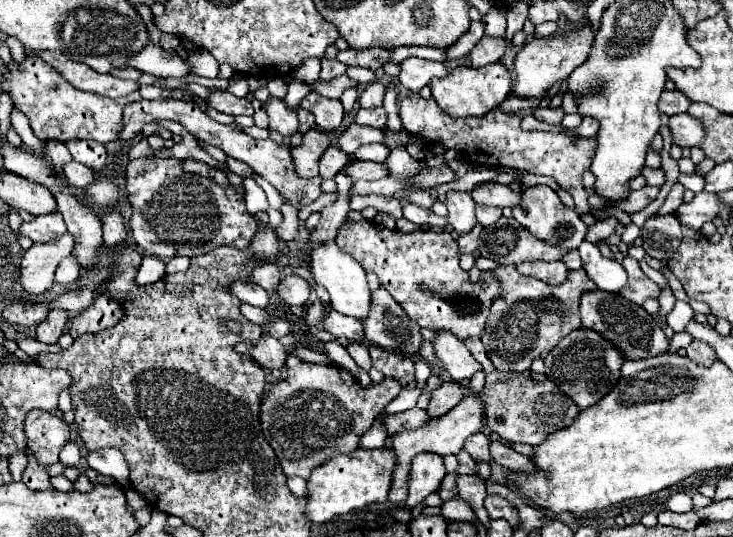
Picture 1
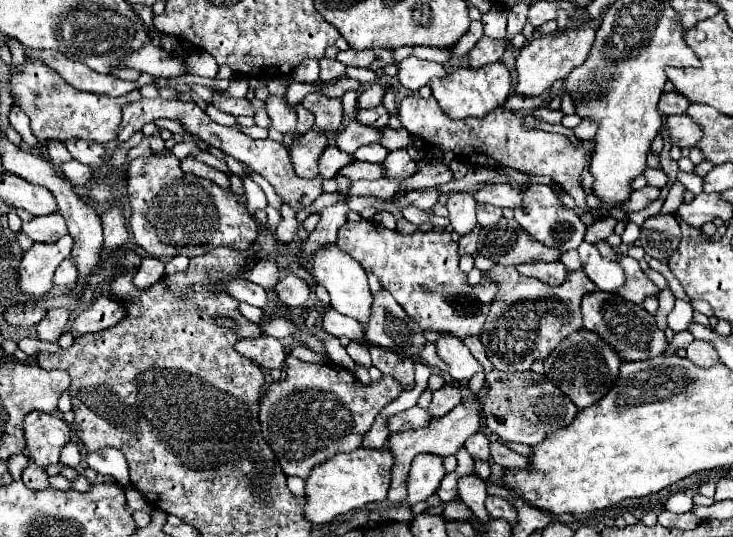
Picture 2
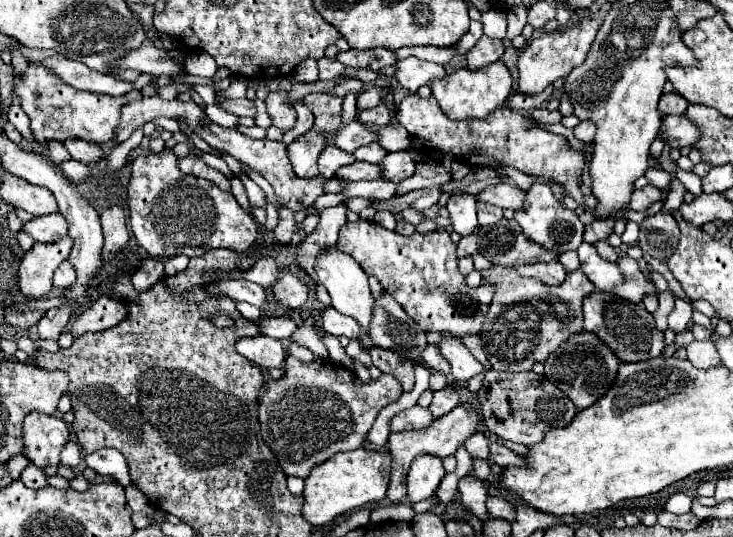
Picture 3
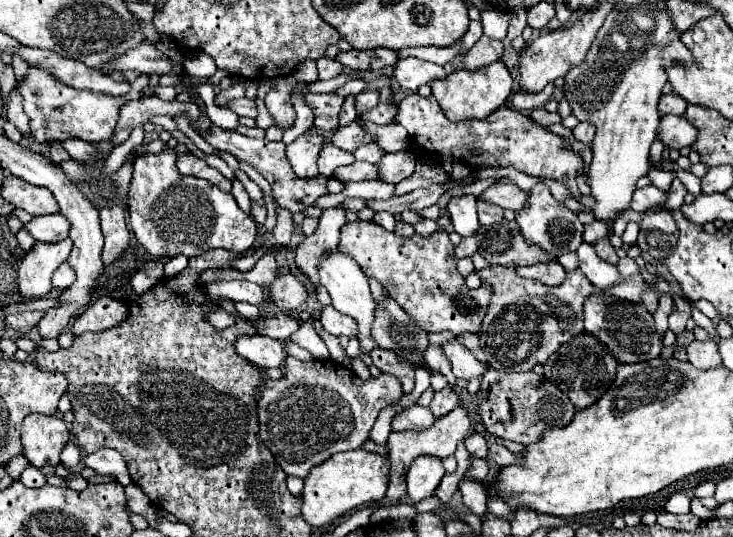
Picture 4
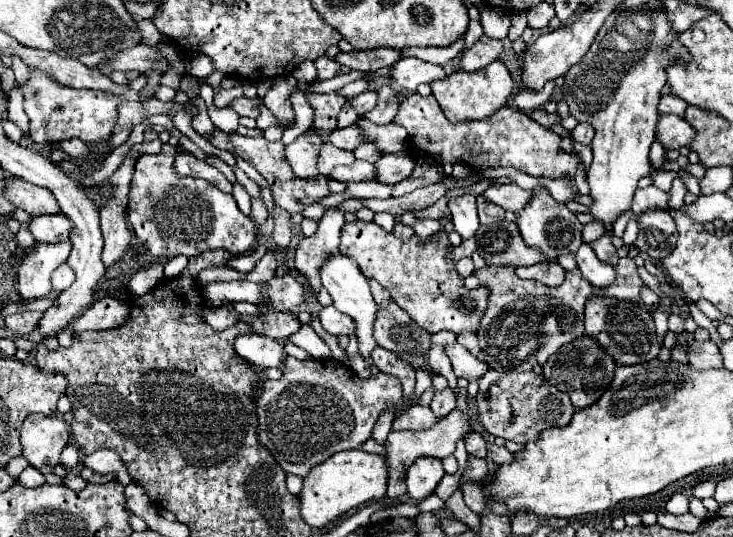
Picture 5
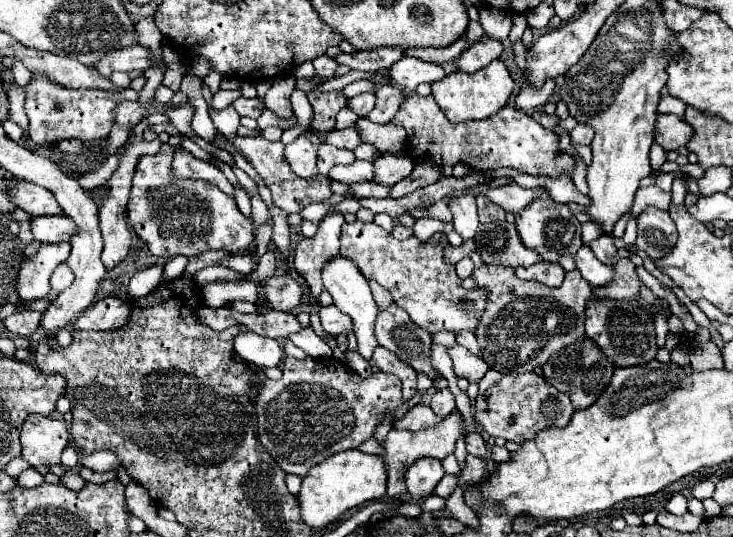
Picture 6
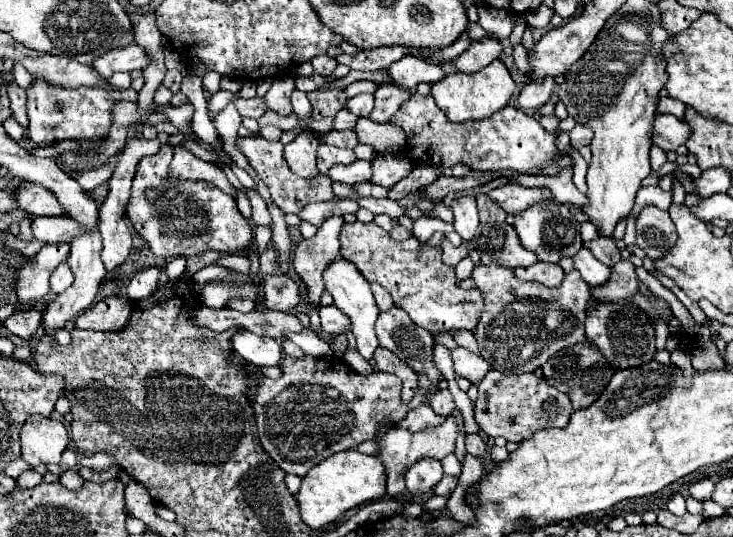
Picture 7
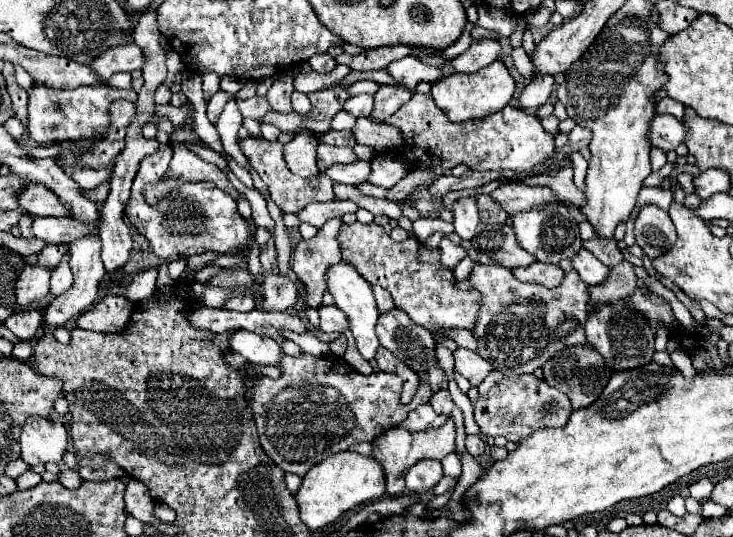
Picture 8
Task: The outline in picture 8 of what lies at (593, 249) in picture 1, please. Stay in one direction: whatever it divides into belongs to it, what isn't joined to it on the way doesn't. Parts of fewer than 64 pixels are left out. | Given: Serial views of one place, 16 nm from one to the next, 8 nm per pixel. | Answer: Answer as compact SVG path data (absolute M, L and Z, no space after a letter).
M584 248L576 256L572 256L572 268L580 274L580 280L584 280L586 284L600 284L608 278L608 268Z

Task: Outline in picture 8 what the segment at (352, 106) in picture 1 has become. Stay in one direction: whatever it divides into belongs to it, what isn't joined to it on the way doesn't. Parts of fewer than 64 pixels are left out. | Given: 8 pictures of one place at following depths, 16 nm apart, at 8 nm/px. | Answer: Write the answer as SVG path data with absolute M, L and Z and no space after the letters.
M340 110L340 112L332 118L332 128L334 128L334 130L350 130L350 128L354 126L354 122L356 122L354 116L350 116L350 114L346 114L344 110Z

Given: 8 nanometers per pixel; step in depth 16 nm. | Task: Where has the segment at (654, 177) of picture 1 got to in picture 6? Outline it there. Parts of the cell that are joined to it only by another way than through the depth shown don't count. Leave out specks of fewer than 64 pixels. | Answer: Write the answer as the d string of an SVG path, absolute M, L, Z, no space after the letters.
M669 172L664 174L658 174L656 175L655 179L655 185L658 186L660 189L662 189L665 192L671 191L672 188L672 182L674 178L678 176L675 172Z

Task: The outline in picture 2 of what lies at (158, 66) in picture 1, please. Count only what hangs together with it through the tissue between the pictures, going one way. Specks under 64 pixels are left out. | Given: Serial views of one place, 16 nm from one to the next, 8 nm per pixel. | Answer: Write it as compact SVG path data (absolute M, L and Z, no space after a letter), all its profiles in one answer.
M152 42L144 44L144 48L130 52L122 62L120 68L134 68L138 72L148 72L156 78L176 78L186 74L186 64L174 56L170 56L166 50L156 48Z

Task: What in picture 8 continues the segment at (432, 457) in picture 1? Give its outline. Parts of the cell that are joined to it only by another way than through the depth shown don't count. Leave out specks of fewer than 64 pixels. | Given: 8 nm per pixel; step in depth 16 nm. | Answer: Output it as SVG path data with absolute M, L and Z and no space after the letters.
M420 460L406 474L406 488L412 494L428 492L442 478L442 464L438 460Z

